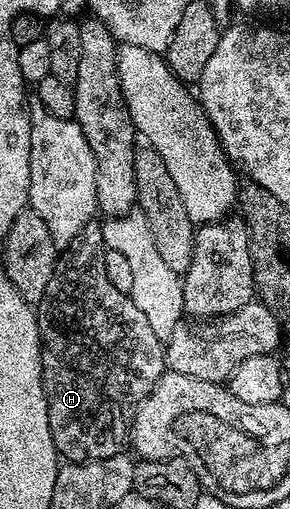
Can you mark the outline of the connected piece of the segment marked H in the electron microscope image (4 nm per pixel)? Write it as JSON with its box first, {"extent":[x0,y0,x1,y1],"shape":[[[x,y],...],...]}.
{"extent":[36,221,167,463],"shape":[[[94,221],[83,225],[79,233],[75,236],[75,241],[71,241],[57,256],[57,263],[53,266],[53,276],[51,281],[47,281],[47,293],[43,293],[40,303],[36,304],[37,324],[39,325],[39,337],[41,338],[41,372],[45,382],[45,396],[47,397],[47,417],[49,418],[49,428],[51,437],[55,441],[55,449],[62,460],[71,463],[86,463],[96,459],[106,459],[122,454],[130,446],[133,433],[133,418],[141,408],[141,403],[155,389],[155,385],[161,380],[162,375],[167,370],[165,362],[165,348],[163,340],[151,330],[147,317],[135,305],[135,301],[129,298],[126,292],[115,289],[111,281],[107,281],[107,269],[105,268],[105,242],[103,241],[103,231],[101,223]]]}

